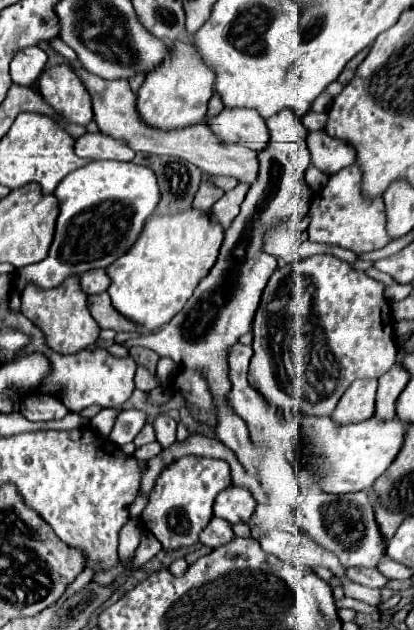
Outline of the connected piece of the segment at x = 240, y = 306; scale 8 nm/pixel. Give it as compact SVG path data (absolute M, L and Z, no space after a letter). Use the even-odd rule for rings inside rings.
M279 110L271 118L265 120L269 128L269 144L257 152L259 158L259 182L251 186L251 190L245 196L245 202L241 204L239 216L233 220L231 228L225 232L223 244L219 248L219 258L211 272L199 282L195 288L195 294L185 302L183 310L171 318L163 328L143 334L137 340L129 342L129 346L145 346L159 356L171 358L183 368L199 372L207 384L209 392L213 396L213 406L217 410L217 428L215 436L229 446L239 462L245 466L249 474L255 472L257 466L257 450L253 448L249 440L249 430L243 418L231 410L227 396L231 392L231 380L229 380L229 362L227 354L231 346L239 342L239 338L247 332L251 332L251 324L263 294L263 288L269 280L269 276L277 268L277 260L263 252L263 232L265 228L279 218L291 216L291 214L307 214L309 210L309 186L305 184L305 170L309 168L309 150L305 144L305 138L309 130L301 124L301 118L297 118L291 110Z

